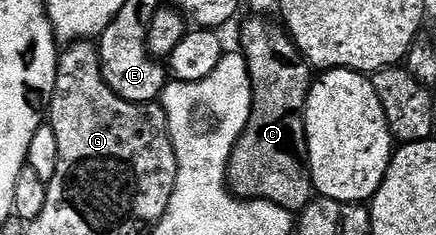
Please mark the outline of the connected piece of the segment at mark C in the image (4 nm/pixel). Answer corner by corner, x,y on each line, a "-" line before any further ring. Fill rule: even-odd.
253,18
242,23
240,51
245,54
249,77
253,87
253,109
243,134
237,139
233,153
229,155
227,183
234,196
243,200
266,200
294,214
300,213
315,198
313,179
309,173
309,162
305,150
305,103
315,79
314,69
302,56
293,37
280,23
272,24
269,18

